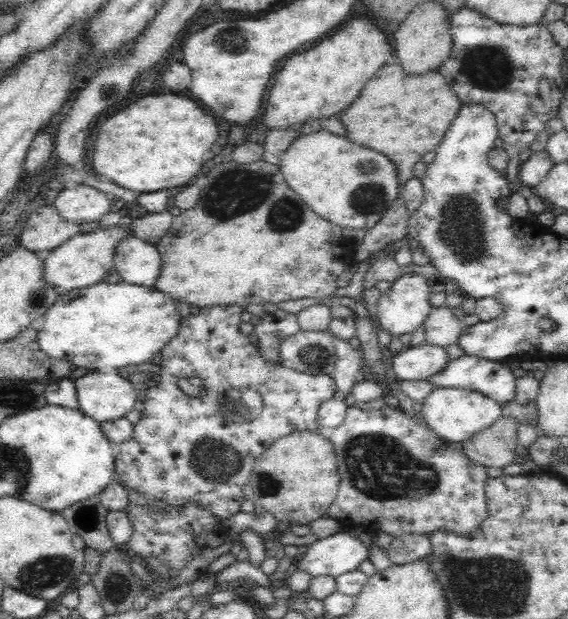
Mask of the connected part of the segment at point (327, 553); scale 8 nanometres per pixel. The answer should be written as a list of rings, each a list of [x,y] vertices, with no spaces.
[[[337,532],[331,536],[317,539],[308,545],[308,548],[303,556],[294,560],[292,570],[306,571],[313,577],[318,575],[331,575],[337,577],[345,572],[357,570],[360,563],[368,559],[370,554],[370,547],[363,544],[361,540],[349,532]]]

